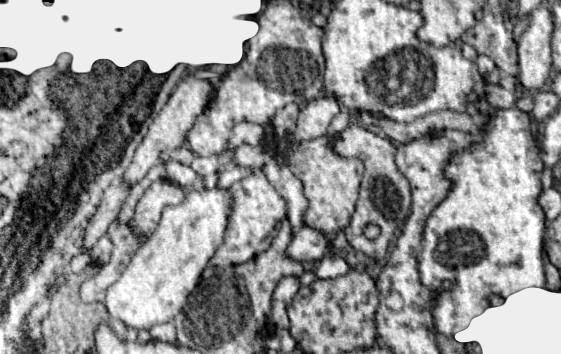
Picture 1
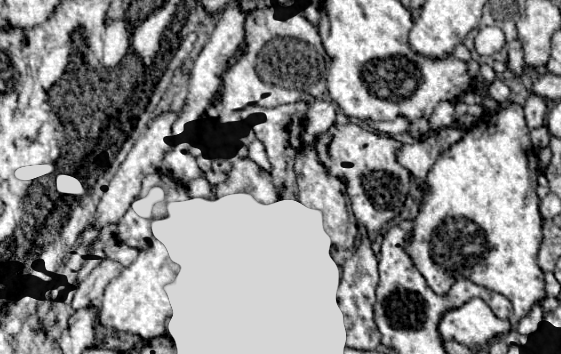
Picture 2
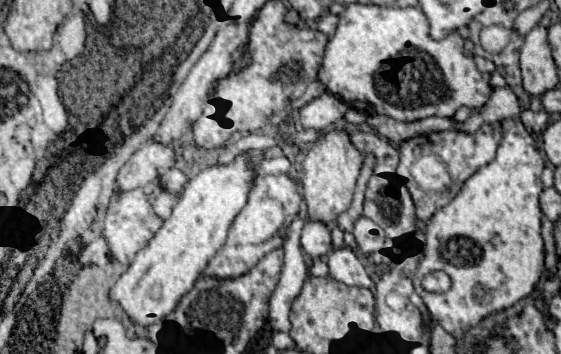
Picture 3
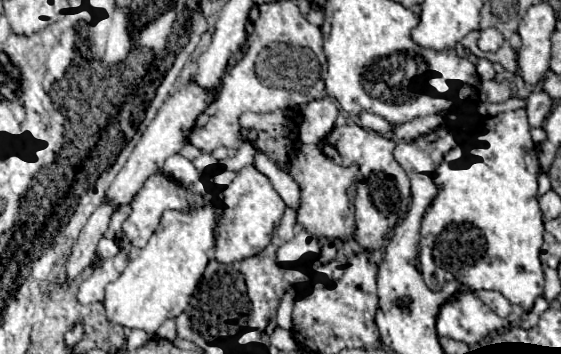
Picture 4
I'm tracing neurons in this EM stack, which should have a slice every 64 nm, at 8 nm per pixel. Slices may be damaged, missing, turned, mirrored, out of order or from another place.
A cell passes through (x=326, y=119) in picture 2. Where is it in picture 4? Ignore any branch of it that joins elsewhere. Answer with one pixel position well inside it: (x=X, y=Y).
(x=317, y=120)

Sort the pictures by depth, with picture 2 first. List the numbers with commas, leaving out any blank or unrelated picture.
2, 4, 1, 3

